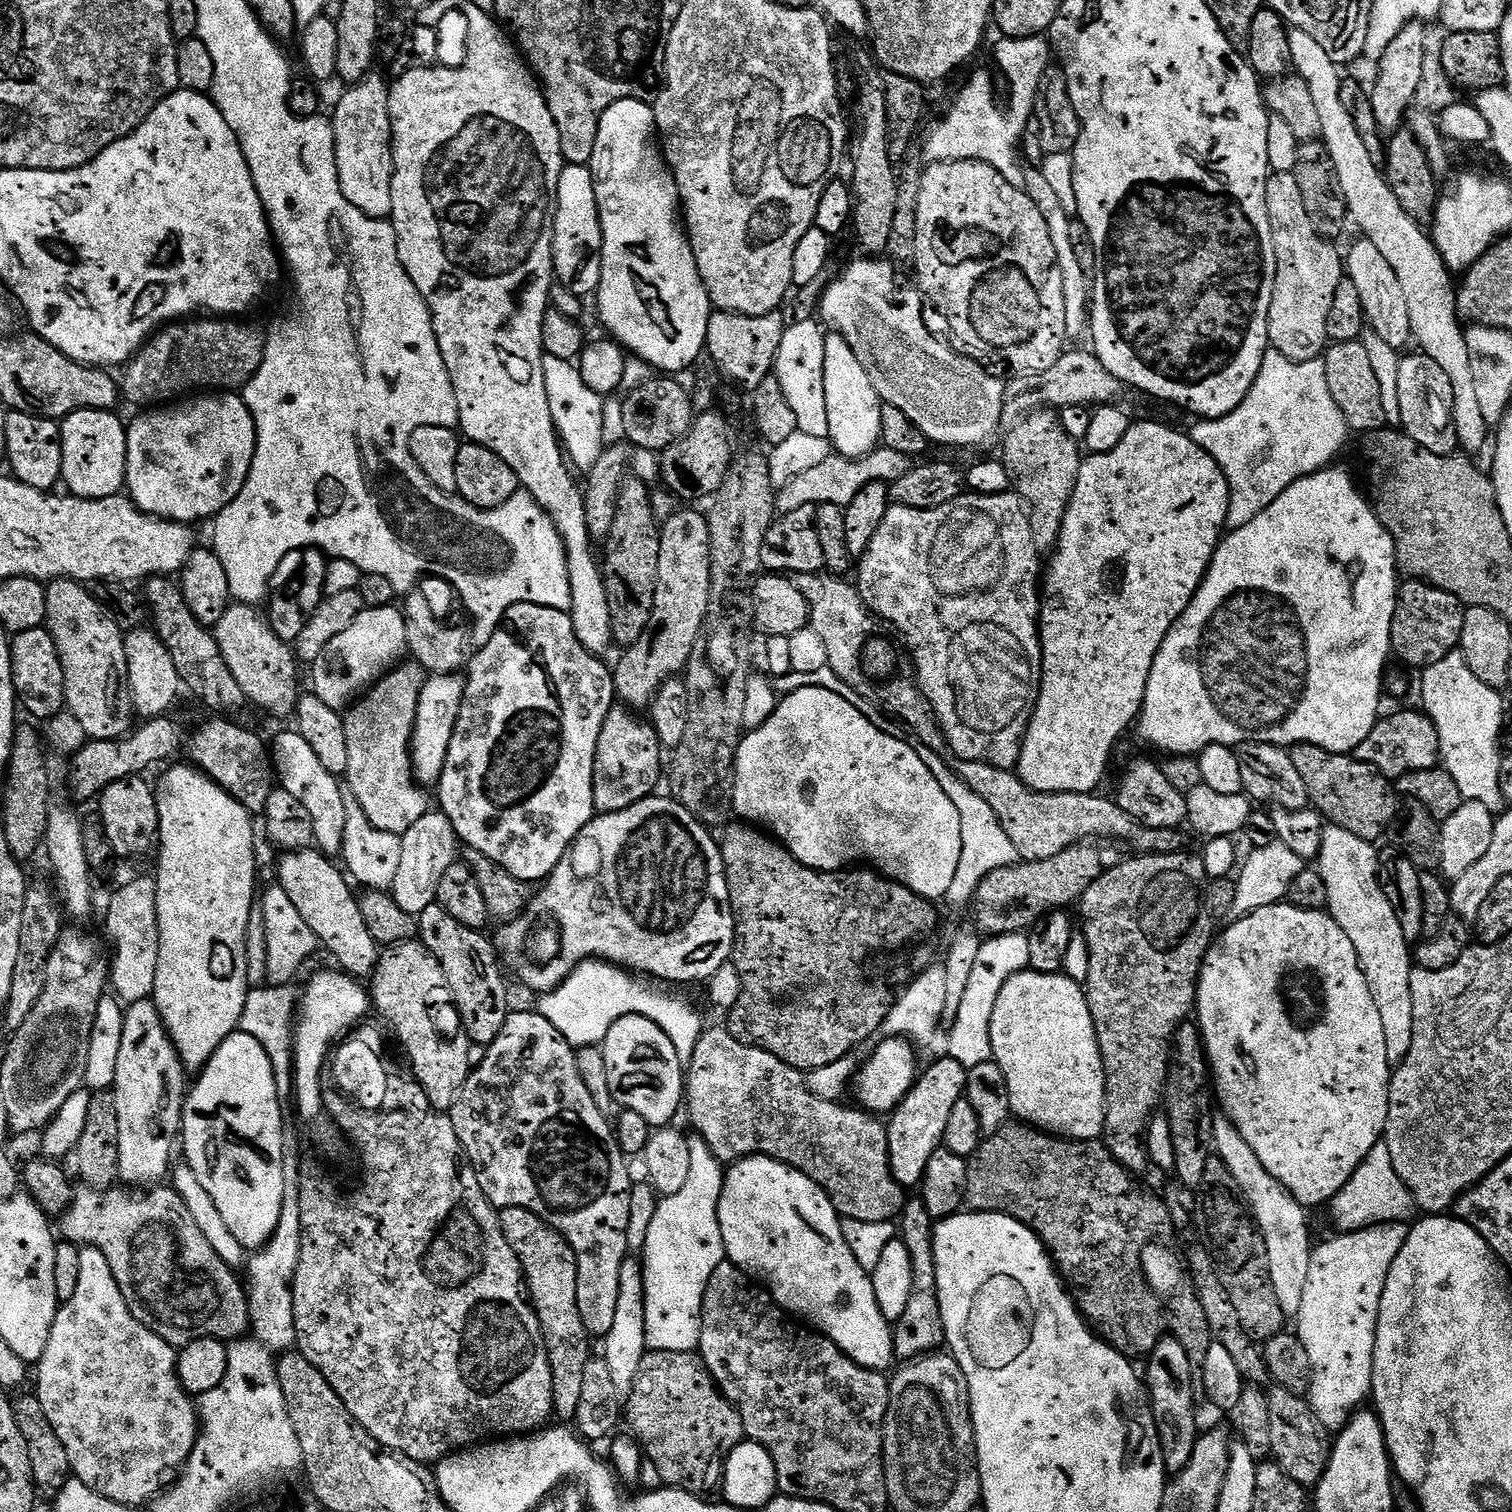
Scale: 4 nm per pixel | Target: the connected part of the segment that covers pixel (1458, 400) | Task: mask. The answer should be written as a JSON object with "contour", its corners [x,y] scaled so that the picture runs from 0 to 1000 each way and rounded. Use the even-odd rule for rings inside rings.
{"contour":[[[853,18],[851,22],[854,45],[856,50],[861,51],[864,57],[866,57],[866,65],[869,65],[872,79],[874,80],[874,95],[882,104],[882,112],[885,112],[885,120],[888,120],[888,128],[890,131],[894,147],[897,147],[902,153],[900,153],[901,158],[909,160],[909,164],[914,167],[914,171],[917,171],[917,173],[919,173],[919,177],[922,178],[930,197],[934,225],[942,229],[940,230],[941,235],[948,237],[948,239],[956,245],[956,250],[959,250],[959,255],[962,258],[960,273],[966,296],[976,300],[983,291],[985,293],[985,281],[980,275],[972,245],[969,218],[966,210],[963,208],[964,188],[961,181],[955,175],[946,155],[937,146],[933,144],[930,139],[927,139],[925,131],[922,131],[922,126],[919,126],[913,109],[906,104],[906,101],[901,94],[901,89],[898,89],[898,83],[896,83],[896,78],[893,78],[890,70],[888,70],[887,46],[880,38],[880,36],[877,36],[877,33],[874,33],[874,30],[872,30],[872,28],[864,22],[864,20]]]}

